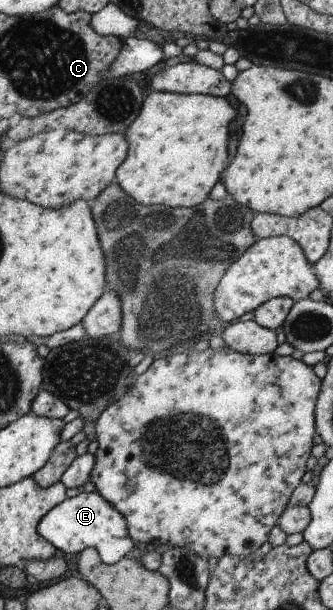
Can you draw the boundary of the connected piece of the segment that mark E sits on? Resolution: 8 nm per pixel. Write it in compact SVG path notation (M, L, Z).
M83 492L73 498L65 498L52 507L36 527L41 538L46 539L57 553L78 555L82 549L93 548L104 564L117 563L123 556L136 554L139 550L129 537L126 519L97 492Z

